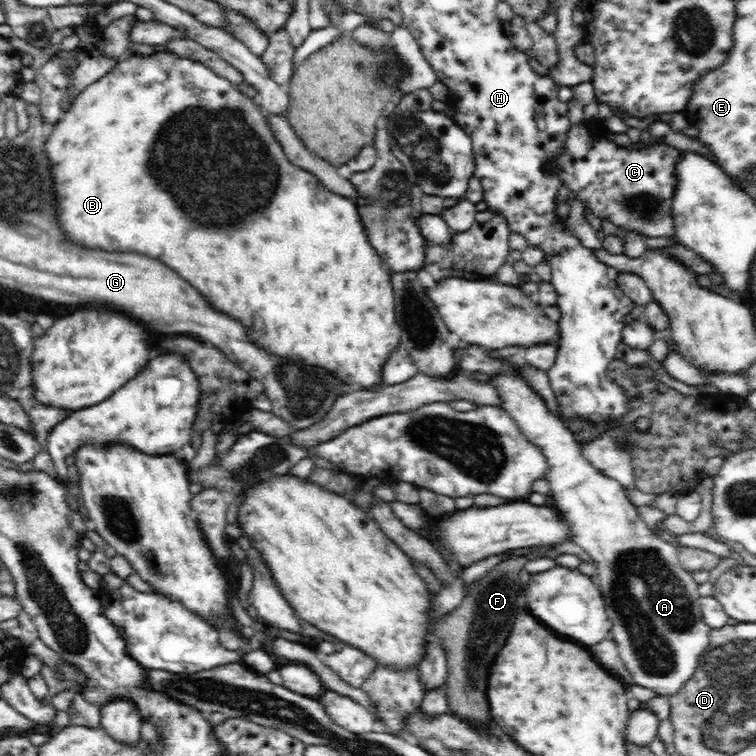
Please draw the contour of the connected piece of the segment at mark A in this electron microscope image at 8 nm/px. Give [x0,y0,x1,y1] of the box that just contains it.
[489,369,713,695]

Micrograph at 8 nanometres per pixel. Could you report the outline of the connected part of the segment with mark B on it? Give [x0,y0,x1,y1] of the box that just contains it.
[45,50,400,389]

